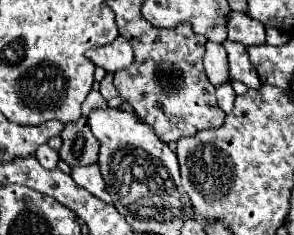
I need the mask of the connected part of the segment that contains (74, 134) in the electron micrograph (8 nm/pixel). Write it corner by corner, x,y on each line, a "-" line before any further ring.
80,117
76,123
66,125
60,137
62,137
62,147
58,155
70,167
92,165
98,161
98,143
84,117

